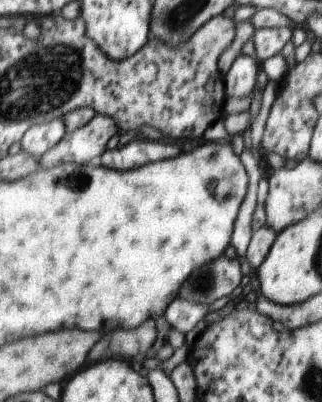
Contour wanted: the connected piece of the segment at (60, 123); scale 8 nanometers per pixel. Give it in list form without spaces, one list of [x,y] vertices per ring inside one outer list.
[[[63,118],[36,124],[22,138],[21,148],[40,159],[51,148],[54,148],[66,134],[66,123]]]

